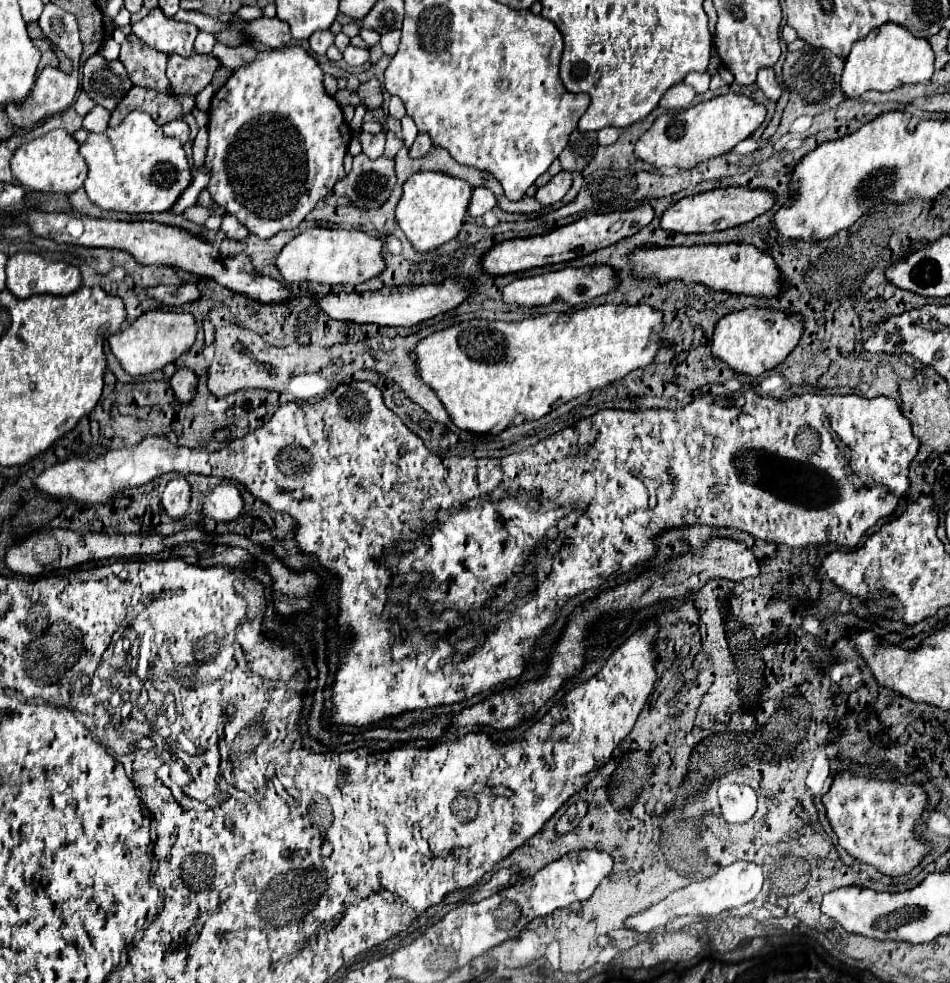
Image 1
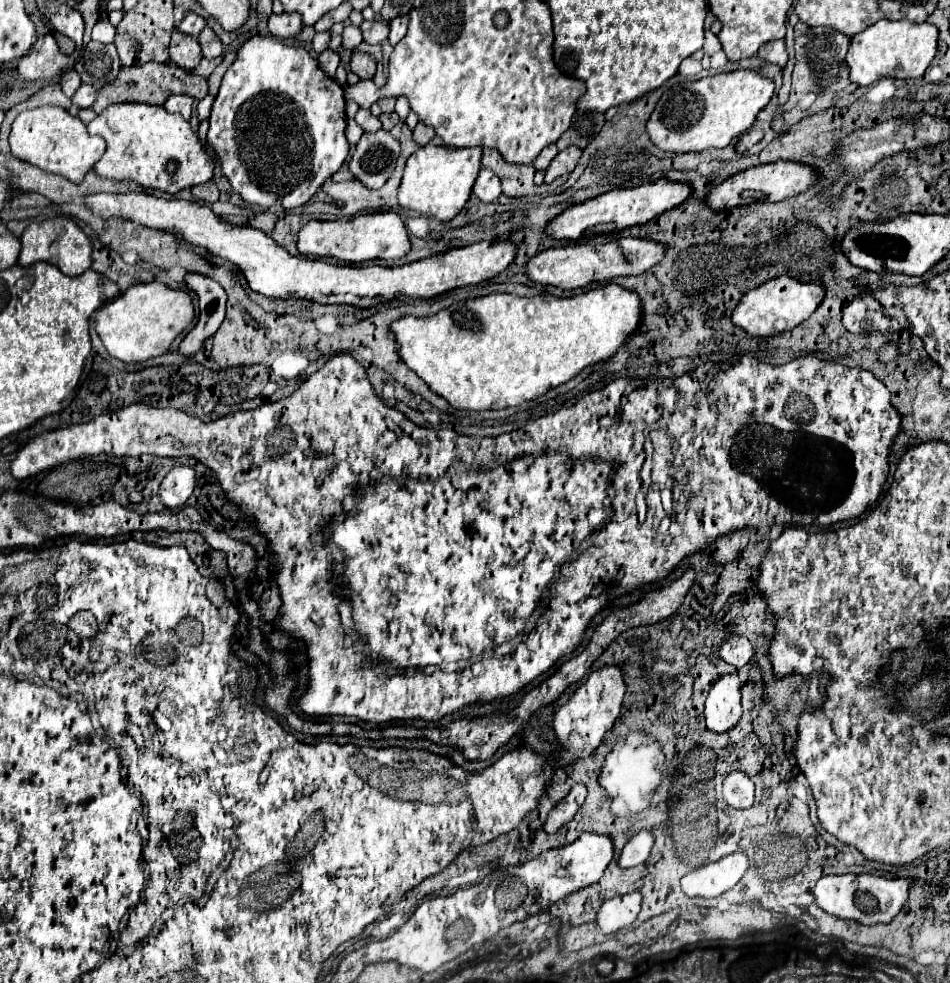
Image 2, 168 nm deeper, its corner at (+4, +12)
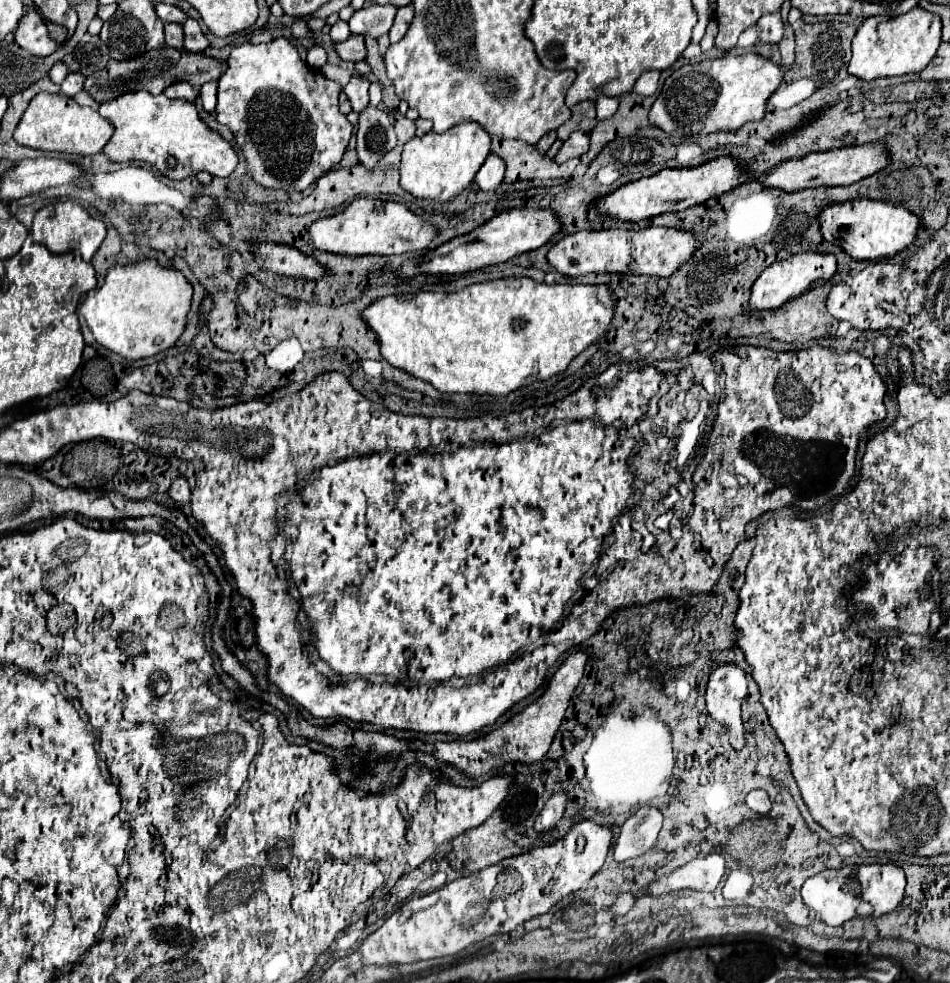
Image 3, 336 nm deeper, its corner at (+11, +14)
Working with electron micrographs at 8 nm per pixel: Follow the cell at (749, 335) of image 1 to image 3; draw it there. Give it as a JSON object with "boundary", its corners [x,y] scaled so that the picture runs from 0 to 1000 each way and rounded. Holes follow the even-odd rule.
{"boundary":[[[843,255],[839,259],[833,259],[824,266],[818,266],[809,270],[801,282],[795,286],[791,294],[791,314],[820,314],[824,308],[828,308],[833,302],[841,302],[852,292],[866,290],[873,286],[881,276],[881,263],[877,257],[849,257]]]}

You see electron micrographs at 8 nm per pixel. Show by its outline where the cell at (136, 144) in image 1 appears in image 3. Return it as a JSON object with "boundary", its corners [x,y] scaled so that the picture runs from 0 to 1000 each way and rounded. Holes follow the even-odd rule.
{"boundary":[[[142,93],[108,105],[104,115],[121,127],[119,139],[108,150],[108,156],[117,164],[155,164],[178,182],[195,182],[209,174],[241,180],[252,166],[247,148],[220,131],[205,107],[197,101],[178,101],[174,95],[159,97],[157,93]]]}

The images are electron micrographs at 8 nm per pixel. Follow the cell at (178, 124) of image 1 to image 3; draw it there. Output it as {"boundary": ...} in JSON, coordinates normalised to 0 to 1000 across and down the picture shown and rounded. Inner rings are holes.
{"boundary":[[[186,82],[182,86],[178,86],[174,93],[172,93],[176,99],[180,101],[197,101],[197,103],[205,103],[205,99],[209,97],[209,91],[195,84],[195,82]]]}

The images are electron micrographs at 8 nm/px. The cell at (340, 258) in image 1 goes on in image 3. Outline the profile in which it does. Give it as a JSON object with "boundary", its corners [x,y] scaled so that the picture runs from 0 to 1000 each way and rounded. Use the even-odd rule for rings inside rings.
{"boundary":[[[378,200],[359,217],[332,225],[325,231],[325,239],[334,253],[357,259],[422,259],[428,255],[449,253],[462,239],[462,233],[422,207]]]}

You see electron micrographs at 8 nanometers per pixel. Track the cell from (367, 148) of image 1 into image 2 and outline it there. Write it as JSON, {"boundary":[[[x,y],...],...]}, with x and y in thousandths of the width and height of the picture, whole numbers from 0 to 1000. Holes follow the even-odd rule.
{"boundary":[[[379,111],[375,115],[375,125],[385,133],[385,135],[396,135],[402,131],[402,125],[398,119],[394,119],[387,111]]]}

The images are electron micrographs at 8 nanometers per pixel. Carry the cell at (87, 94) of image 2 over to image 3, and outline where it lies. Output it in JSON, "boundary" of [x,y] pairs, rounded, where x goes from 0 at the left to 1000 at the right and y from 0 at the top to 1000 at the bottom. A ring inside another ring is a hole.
{"boundary":[[[73,72],[68,82],[64,84],[64,95],[71,99],[79,99],[79,95],[83,95],[87,91],[87,82],[89,82],[89,78],[85,74]]]}

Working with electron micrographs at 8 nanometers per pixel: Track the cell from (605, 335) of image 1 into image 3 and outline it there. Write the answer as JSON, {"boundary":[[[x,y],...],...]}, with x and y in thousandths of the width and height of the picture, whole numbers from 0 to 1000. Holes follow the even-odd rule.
{"boundary":[[[532,282],[498,288],[479,298],[433,296],[424,300],[407,300],[382,314],[380,322],[386,333],[395,337],[401,361],[414,373],[452,388],[466,400],[534,402],[597,375],[603,363],[639,337],[645,325],[645,310],[647,306],[639,290],[576,290],[559,282]]]}

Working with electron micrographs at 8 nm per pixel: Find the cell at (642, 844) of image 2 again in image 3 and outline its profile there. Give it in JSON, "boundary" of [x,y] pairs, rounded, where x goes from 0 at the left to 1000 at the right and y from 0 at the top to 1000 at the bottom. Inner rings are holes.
{"boundary":[[[675,821],[654,841],[654,849],[645,862],[647,876],[660,876],[677,870],[692,856],[698,829],[692,821]]]}

